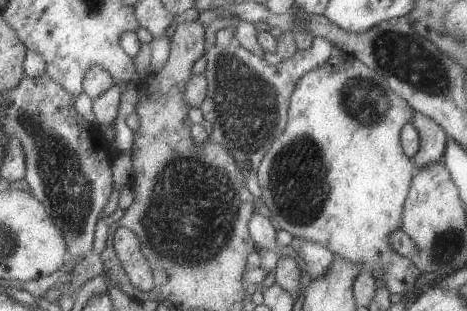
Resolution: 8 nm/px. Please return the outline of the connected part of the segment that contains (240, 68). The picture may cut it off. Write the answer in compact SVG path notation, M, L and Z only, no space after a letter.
M313 37L313 43L304 50L297 50L294 55L286 60L282 60L277 65L270 65L266 63L264 59L252 55L248 51L245 51L236 43L233 39L229 45L220 46L212 45L204 50L204 59L206 59L206 68L203 72L204 78L207 82L207 89L205 99L199 106L202 111L202 116L205 121L208 121L212 125L212 131L208 140L212 143L218 143L222 147L226 147L226 151L230 153L230 156L234 159L235 165L238 167L240 173L242 173L243 183L246 185L246 189L250 195L254 197L260 197L262 195L262 189L258 185L256 179L256 169L266 153L266 149L270 147L270 143L274 139L280 137L280 133L284 131L287 121L287 109L286 104L288 97L294 89L294 83L310 69L314 67L320 67L326 59L330 58L332 44L322 37Z

